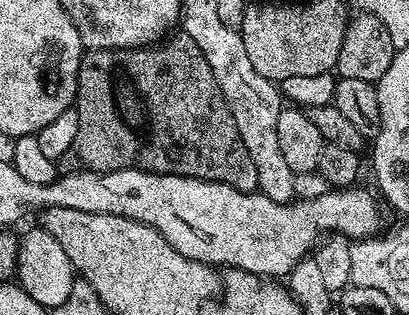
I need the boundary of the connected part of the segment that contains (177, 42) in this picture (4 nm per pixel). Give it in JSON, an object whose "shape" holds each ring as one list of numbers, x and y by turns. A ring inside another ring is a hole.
{"shape":[[185,35,178,36,175,38,172,36,170,40,158,47,92,49,84,52,83,63,79,68,79,92,75,94,73,106,77,111,77,119,79,120,77,139,73,150,74,156,79,156,79,161,83,164,80,166,92,173,112,173,122,169,144,169,150,173,172,173,182,177,196,177,202,181,216,181,222,185,233,187,242,193,256,192,259,187,257,167,253,167,253,159,249,156,249,150,245,148,245,143,241,143,241,131,237,131,237,123,233,123,233,115,221,95,221,87,217,87,213,67,209,67,205,55,201,55,201,47,197,47,197,43,193,43,193,39,189,39]]}

